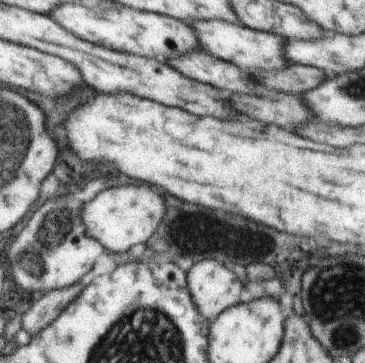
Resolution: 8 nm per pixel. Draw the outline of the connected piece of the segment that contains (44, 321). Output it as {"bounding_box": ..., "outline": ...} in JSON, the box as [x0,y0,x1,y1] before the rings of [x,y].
{"bounding_box":[21,284,83,336],"outline":[[[73,284],[65,288],[53,289],[43,293],[39,300],[32,303],[29,310],[23,314],[21,329],[29,335],[35,336],[56,320],[83,290],[83,284]]]}

